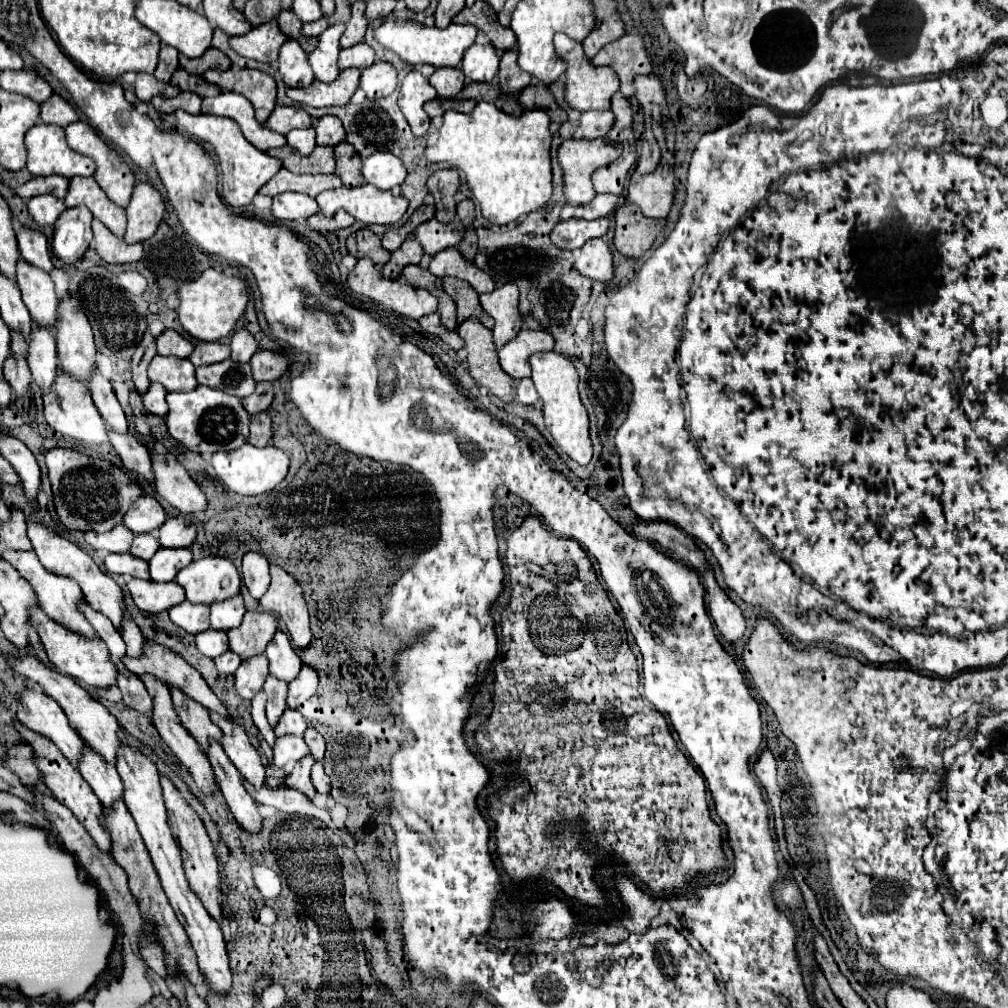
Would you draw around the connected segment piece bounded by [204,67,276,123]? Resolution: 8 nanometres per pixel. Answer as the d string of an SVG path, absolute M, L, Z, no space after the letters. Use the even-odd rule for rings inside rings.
M232 67L228 71L206 71L204 79L208 83L220 85L222 91L244 95L254 105L256 119L260 123L266 123L276 107L276 81L264 71Z

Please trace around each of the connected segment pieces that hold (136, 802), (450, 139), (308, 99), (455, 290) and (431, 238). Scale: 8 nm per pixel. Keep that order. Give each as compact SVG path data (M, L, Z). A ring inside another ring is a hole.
M126 743L120 745L120 753L116 757L116 771L124 783L124 803L128 807L128 811L132 813L138 831L150 851L152 863L160 875L162 887L168 895L168 901L178 917L178 921L184 925L188 939L192 941L192 947L198 955L198 965L204 973L204 979L210 987L218 989L222 995L230 989L232 985L232 973L228 967L228 955L226 955L226 941L222 937L222 929L220 925L208 915L208 911L204 909L202 901L194 895L194 891L190 889L184 869L182 869L182 859L180 859L180 849L168 829L166 823L166 809L164 809L164 801L162 801L162 787L160 787L160 779L158 779L158 769L154 765L154 761L150 757L146 757L140 749L130 747Z
M480 101L472 113L444 113L444 125L436 143L426 147L426 159L432 163L444 161L458 169L480 201L482 215L492 223L504 225L540 209L550 199L550 143L550 117L542 109L524 111L520 117L514 117L496 109L492 103Z
M344 69L334 83L314 81L306 89L288 89L288 97L298 105L310 107L330 107L330 105L346 105L360 83L358 69Z
M444 277L444 289L446 293L456 301L458 307L458 323L466 321L468 317L476 317L480 319L480 323L488 329L494 327L492 317L482 309L478 295L474 293L472 285L468 285L468 281L460 281L454 277Z
M432 217L424 225L420 225L414 233L414 239L430 255L436 255L438 251L448 249L448 247L456 247L462 241L462 237L464 237L464 225L460 225L458 219L444 225Z

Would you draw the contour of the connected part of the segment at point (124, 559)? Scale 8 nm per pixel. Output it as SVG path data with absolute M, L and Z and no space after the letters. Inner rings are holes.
M108 553L104 559L104 565L106 565L108 573L150 579L148 563L140 561L138 557L132 557L132 553Z

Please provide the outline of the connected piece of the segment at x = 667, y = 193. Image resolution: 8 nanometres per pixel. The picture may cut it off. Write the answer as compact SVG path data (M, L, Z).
M662 151L662 161L652 173L636 173L628 185L628 201L636 203L646 217L668 217L674 203L674 151Z

